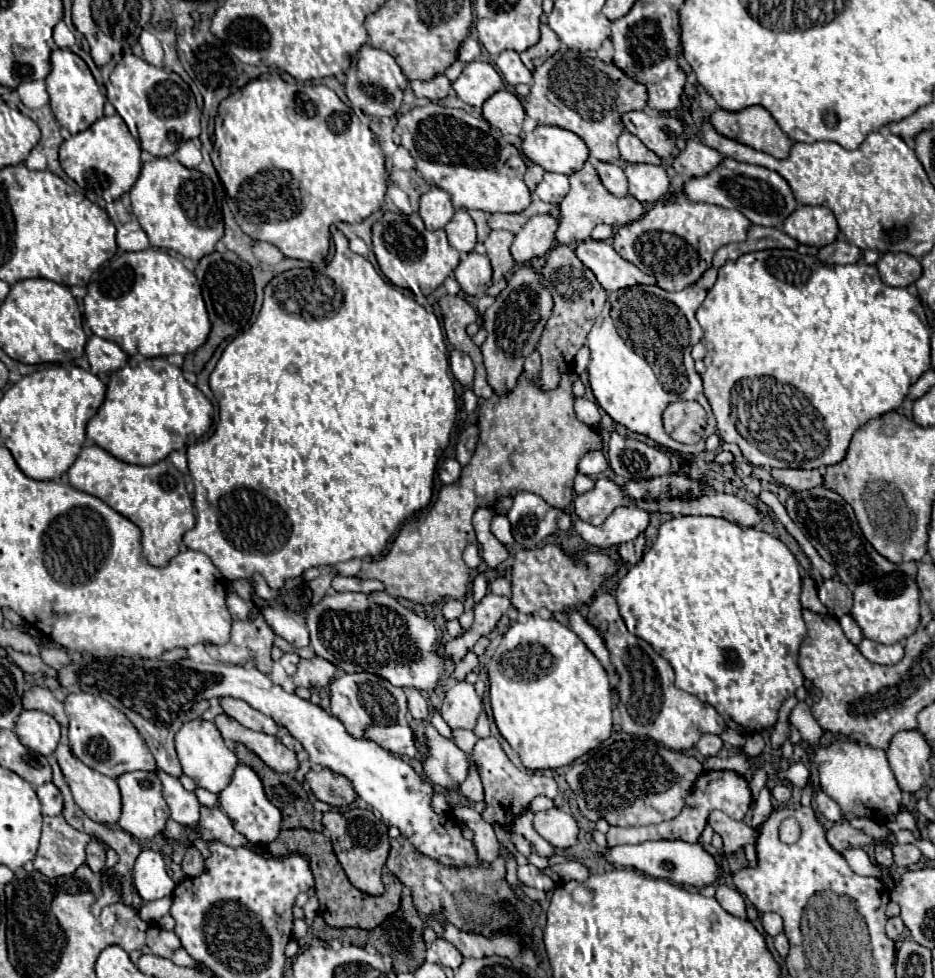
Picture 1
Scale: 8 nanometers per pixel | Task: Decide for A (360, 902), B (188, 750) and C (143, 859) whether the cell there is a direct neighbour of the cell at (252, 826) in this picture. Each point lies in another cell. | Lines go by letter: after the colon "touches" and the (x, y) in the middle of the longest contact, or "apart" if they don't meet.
A: touches (275, 839)
B: touches (231, 778)
C: apart

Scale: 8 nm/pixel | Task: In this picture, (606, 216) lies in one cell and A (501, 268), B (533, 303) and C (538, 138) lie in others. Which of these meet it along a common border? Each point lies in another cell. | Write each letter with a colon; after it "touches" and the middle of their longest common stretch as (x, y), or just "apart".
A: apart
B: apart
C: touches (580, 168)

